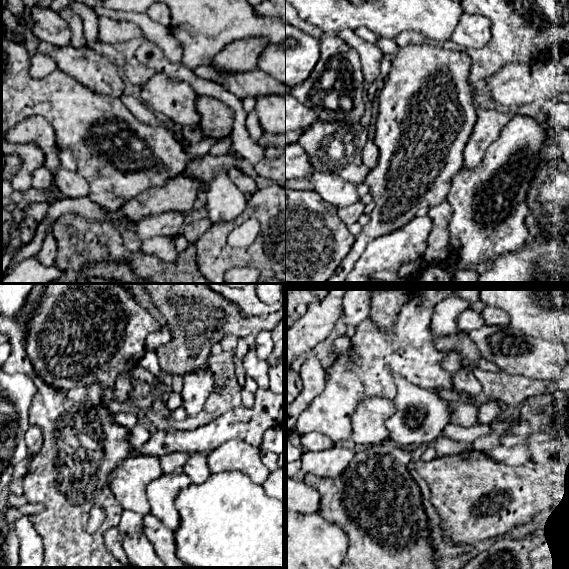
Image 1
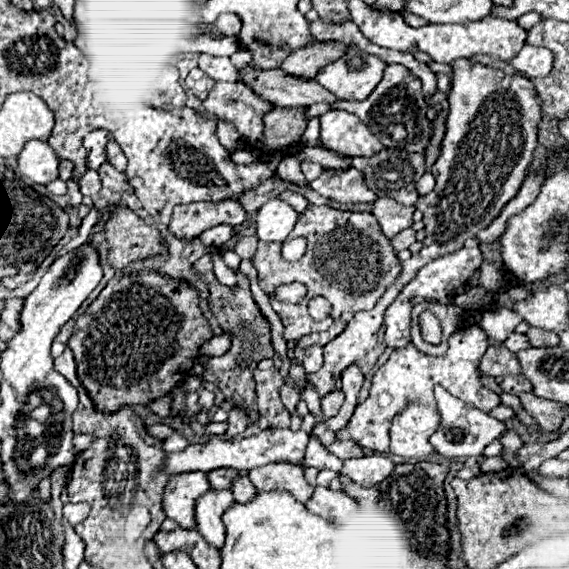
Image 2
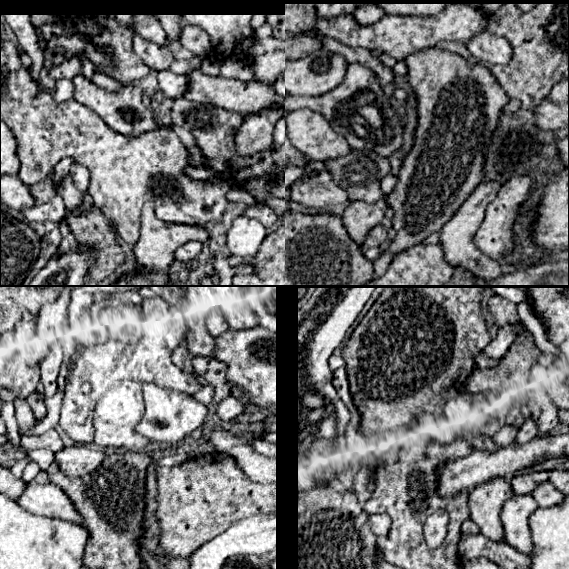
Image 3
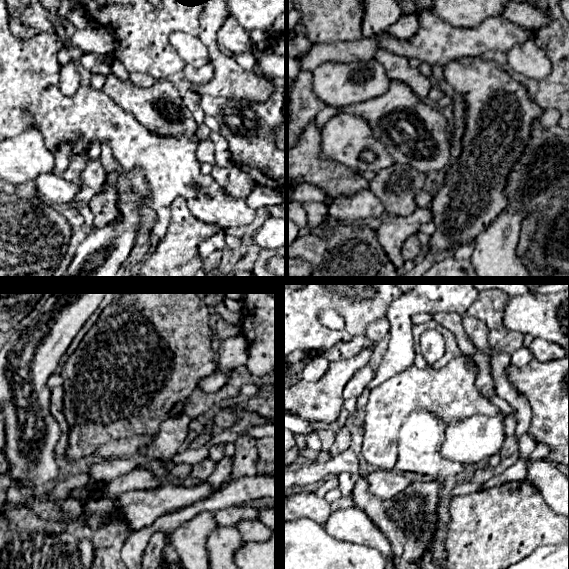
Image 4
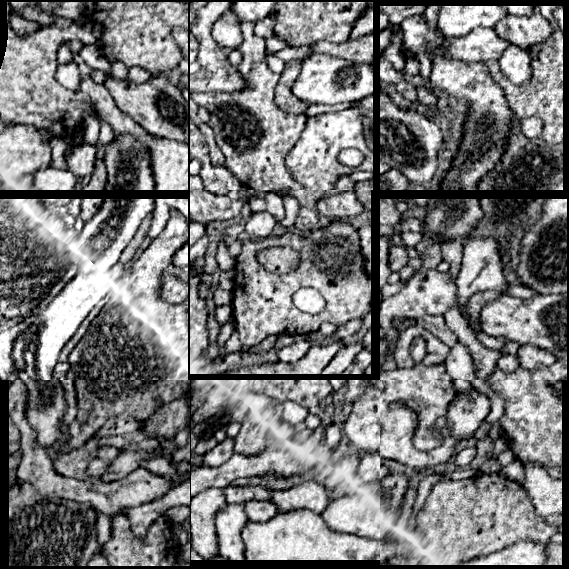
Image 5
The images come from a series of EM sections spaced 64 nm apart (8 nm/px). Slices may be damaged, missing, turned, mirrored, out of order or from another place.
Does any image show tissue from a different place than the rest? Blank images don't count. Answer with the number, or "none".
none

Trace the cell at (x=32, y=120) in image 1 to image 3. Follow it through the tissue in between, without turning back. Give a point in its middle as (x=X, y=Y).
(x=61, y=170)

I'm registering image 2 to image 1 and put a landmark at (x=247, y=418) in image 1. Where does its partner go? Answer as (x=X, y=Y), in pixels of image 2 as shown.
(x=291, y=434)

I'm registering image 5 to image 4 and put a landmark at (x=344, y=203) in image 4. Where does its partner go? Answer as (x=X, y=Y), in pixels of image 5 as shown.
(x=324, y=195)

